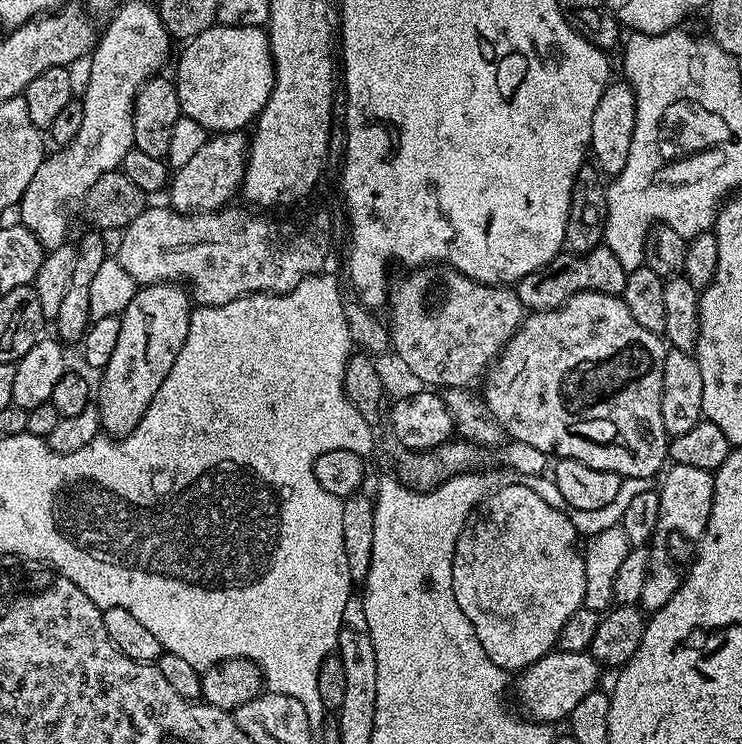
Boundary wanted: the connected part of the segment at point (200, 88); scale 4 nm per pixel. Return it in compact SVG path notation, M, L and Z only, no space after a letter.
M217 23L183 45L184 53L176 64L174 83L180 111L210 134L238 132L248 127L260 115L272 93L276 81L276 67L272 62L272 46L264 28L254 26L226 26Z

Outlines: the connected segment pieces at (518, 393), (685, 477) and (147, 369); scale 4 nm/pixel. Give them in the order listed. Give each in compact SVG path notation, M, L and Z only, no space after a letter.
M579 292L574 294L574 298L570 298L554 310L525 315L520 329L512 335L510 342L504 346L504 351L500 353L498 359L489 367L483 377L482 395L490 414L494 414L494 418L498 418L498 422L511 439L527 442L529 446L534 446L561 460L577 460L594 470L613 472L621 478L626 476L653 478L665 467L666 461L669 459L670 437L662 422L662 370L666 366L667 353L668 348L665 341L657 333L646 330L642 326L638 326L638 322L634 322L630 310L626 310L624 299L601 292Z
M672 464L663 476L664 481L661 484L659 481L658 484L660 509L656 533L650 541L649 572L646 574L638 603L639 607L648 614L666 606L666 602L670 602L670 598L678 594L684 577L688 575L692 563L696 561L696 551L700 549L700 540L706 534L706 526L710 522L710 510L714 502L716 477L713 473L698 470L698 466Z
M179 283L145 284L137 287L136 296L120 316L118 343L114 355L110 357L110 362L106 362L102 370L101 376L104 377L100 380L100 388L98 384L100 427L107 435L119 438L130 434L138 426L150 402L154 402L154 394L158 394L162 382L166 382L166 374L170 374L170 366L174 366L174 358L178 358L182 344L186 342L193 307L194 301L189 289Z

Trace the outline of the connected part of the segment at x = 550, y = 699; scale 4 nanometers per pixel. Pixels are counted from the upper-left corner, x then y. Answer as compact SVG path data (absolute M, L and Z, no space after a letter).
M550 651L515 677L516 700L524 707L522 712L527 719L551 725L555 725L556 720L567 721L574 706L578 706L578 702L582 702L586 694L595 692L601 687L600 671L602 671L602 665L600 661L593 658L591 651Z

